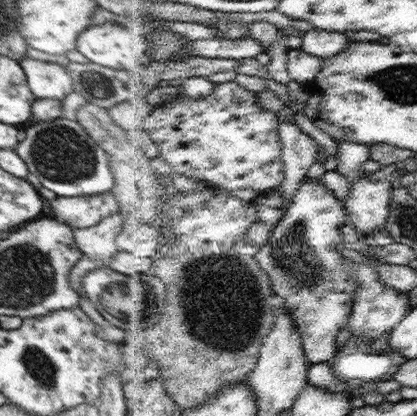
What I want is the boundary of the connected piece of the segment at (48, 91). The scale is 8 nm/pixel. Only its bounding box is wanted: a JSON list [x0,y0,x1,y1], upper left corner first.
[19,57,75,100]

